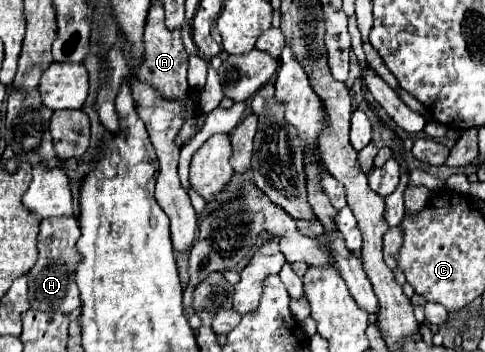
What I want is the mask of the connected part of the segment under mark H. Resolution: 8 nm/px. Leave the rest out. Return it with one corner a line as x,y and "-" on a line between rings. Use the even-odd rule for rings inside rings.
56,217
40,223
38,233
38,261
28,271
28,301
30,309
44,311
44,313
72,313
80,309
78,287
74,283
74,269
76,261
80,259
74,245
80,237
76,217

